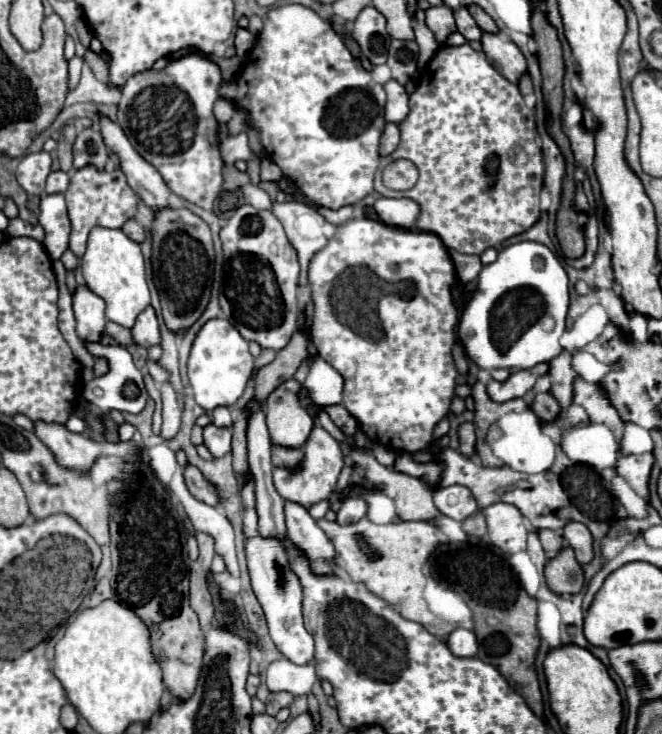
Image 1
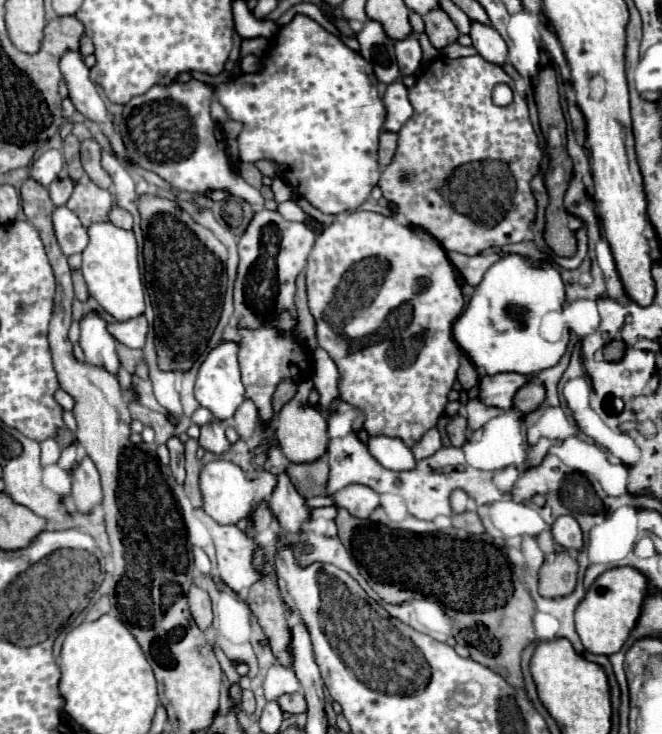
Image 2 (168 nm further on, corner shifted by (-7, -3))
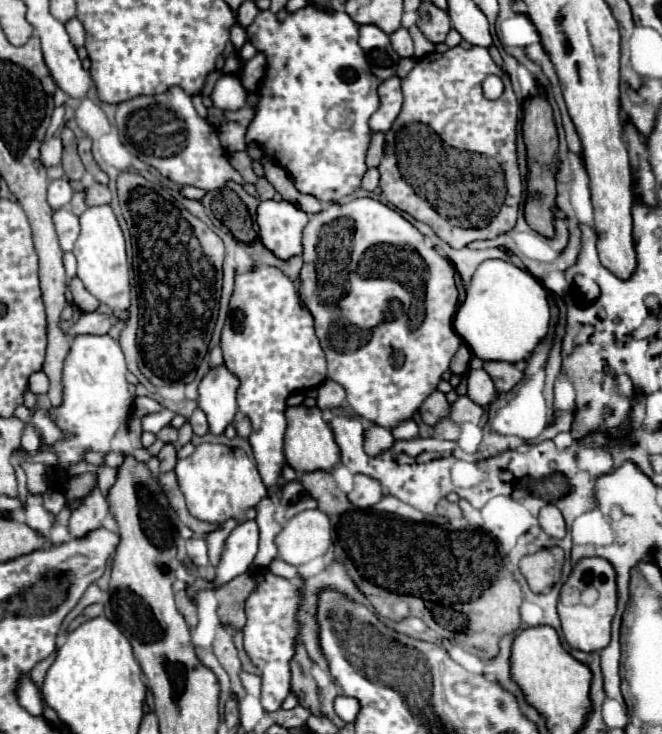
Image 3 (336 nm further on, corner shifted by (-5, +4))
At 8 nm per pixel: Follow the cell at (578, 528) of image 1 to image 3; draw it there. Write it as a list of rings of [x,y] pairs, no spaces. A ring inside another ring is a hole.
[[[544,505],[538,513],[538,521],[540,521],[540,527],[544,529],[546,535],[556,537],[556,539],[562,539],[566,535],[564,517],[554,505]]]

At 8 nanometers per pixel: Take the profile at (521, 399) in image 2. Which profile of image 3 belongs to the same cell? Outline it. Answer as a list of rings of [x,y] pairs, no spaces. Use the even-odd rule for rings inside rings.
[[[482,361],[482,369],[490,373],[490,379],[494,381],[494,387],[498,393],[510,391],[524,377],[518,365],[504,363],[504,361]]]

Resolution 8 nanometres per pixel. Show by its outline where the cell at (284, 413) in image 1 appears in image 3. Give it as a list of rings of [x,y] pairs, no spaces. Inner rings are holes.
[[[288,407],[286,409],[286,433],[284,433],[284,459],[298,473],[310,473],[314,469],[322,469],[326,473],[334,471],[334,465],[340,463],[340,449],[334,441],[330,425],[322,419],[322,411],[318,407]]]

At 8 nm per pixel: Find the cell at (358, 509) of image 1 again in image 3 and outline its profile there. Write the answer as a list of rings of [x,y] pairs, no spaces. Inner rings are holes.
[[[354,475],[354,489],[348,493],[350,503],[354,503],[360,509],[376,505],[384,497],[382,485],[378,479],[372,479],[368,475]]]

